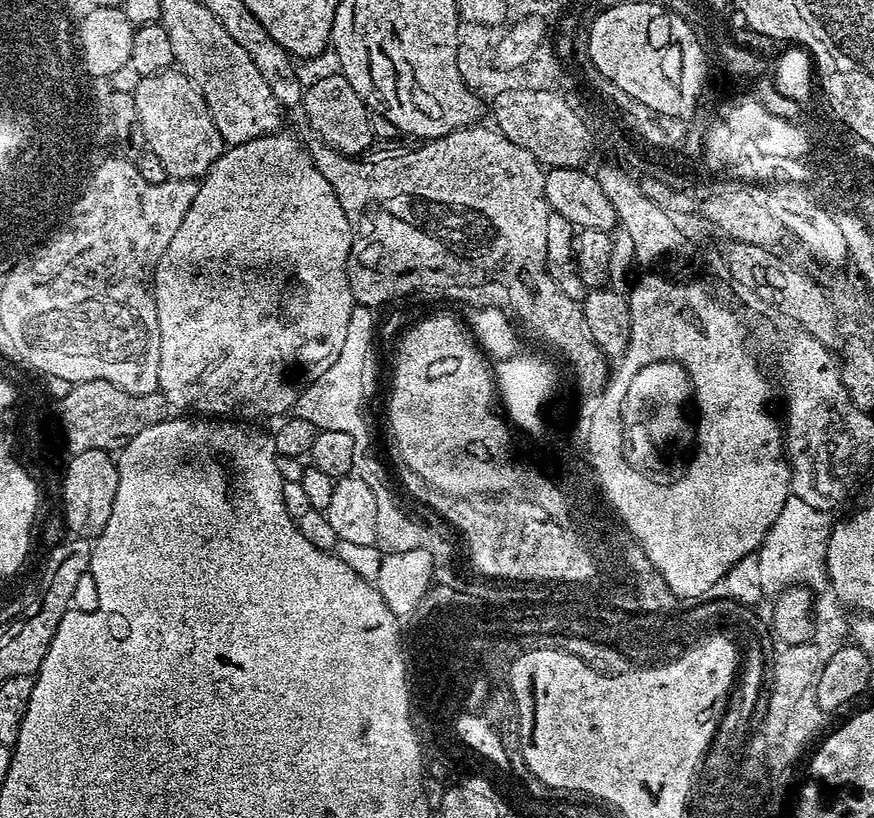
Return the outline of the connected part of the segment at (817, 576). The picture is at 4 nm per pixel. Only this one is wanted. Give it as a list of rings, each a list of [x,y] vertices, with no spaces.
[[[790,494],[757,551],[763,589],[779,594],[789,586],[800,585],[811,589],[818,596],[828,594],[831,589],[828,580],[828,548],[833,523],[831,513],[817,510]]]

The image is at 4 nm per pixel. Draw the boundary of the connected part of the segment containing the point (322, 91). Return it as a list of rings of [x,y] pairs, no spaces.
[[[342,74],[324,76],[321,80],[310,83],[304,90],[304,119],[307,127],[312,127],[315,139],[322,141],[327,148],[338,150],[347,156],[363,157],[364,152],[374,144],[372,134],[372,116],[370,110],[358,98],[358,90]]]

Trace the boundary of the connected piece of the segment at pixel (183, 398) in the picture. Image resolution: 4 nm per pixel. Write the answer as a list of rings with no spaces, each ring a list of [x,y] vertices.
[[[277,130],[268,136],[254,138],[250,142],[225,147],[223,154],[208,167],[208,171],[204,173],[199,181],[198,194],[194,194],[194,202],[190,202],[190,210],[186,210],[186,218],[182,218],[182,226],[178,226],[174,238],[170,238],[170,246],[166,246],[166,254],[162,254],[162,258],[156,267],[156,274],[152,277],[152,296],[156,299],[158,334],[160,335],[160,357],[158,358],[158,382],[160,386],[158,390],[173,409],[185,408],[188,411],[185,413],[188,414],[203,414],[208,418],[235,418],[241,422],[260,422],[262,418],[272,418],[272,408],[280,408],[285,414],[291,413],[301,390],[310,382],[314,382],[314,378],[326,374],[326,370],[330,370],[330,366],[342,350],[342,341],[346,338],[346,325],[350,322],[350,314],[354,307],[352,291],[348,285],[348,255],[352,245],[350,222],[346,218],[346,210],[342,210],[342,202],[338,202],[338,194],[334,194],[330,182],[326,182],[326,178],[322,178],[318,166],[314,166],[311,151],[306,150],[305,145],[304,148],[300,145],[298,137],[291,136],[290,133],[284,131]]]

